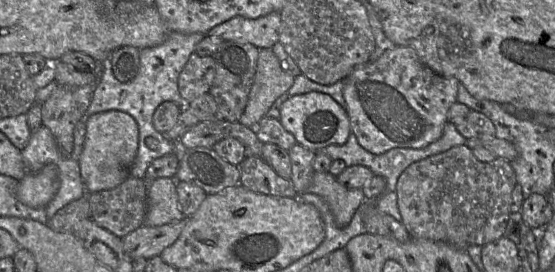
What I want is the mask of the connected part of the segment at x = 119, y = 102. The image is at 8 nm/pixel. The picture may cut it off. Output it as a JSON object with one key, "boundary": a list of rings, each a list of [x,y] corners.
{"boundary":[[[169,32],[167,38],[161,44],[141,49],[139,52],[140,66],[138,74],[127,83],[122,83],[114,77],[109,59],[102,64],[103,70],[99,75],[99,81],[97,78],[97,86],[85,119],[96,113],[110,110],[125,112],[135,119],[139,129],[139,147],[137,156],[130,168],[130,177],[144,179],[149,165],[155,159],[168,154],[179,155],[181,153],[182,149],[180,149],[177,142],[169,140],[165,134],[154,128],[153,115],[157,107],[165,101],[172,101],[185,107],[178,90],[178,77],[190,55],[194,52],[196,45],[204,36],[202,33]]]}

